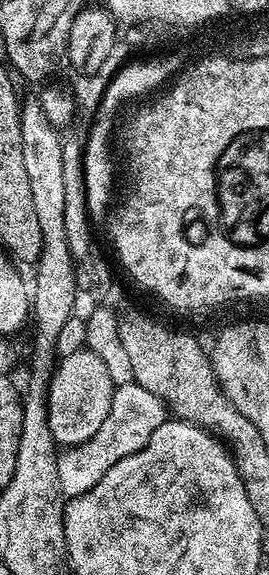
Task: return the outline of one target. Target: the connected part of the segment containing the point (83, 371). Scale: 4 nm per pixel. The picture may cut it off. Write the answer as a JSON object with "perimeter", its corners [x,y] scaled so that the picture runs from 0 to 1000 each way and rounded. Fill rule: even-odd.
{"perimeter":[[[335,607],[275,609],[212,624],[186,671],[175,675],[171,699],[171,736],[212,774],[260,777],[327,763],[338,755],[338,746],[320,741],[327,723],[357,710],[364,677],[394,661],[401,663],[401,649],[390,635]]]}

